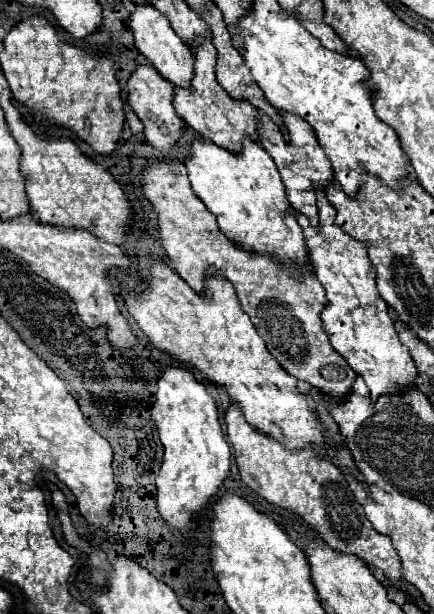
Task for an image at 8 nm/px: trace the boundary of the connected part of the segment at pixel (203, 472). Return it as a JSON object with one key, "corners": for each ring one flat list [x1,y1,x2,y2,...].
{"corners":[[166,366,158,380,156,402,150,410,164,444,164,462,156,476,158,512,172,530,190,530,196,512,204,510,230,474,230,446,218,422,218,408,204,382,186,366]]}

